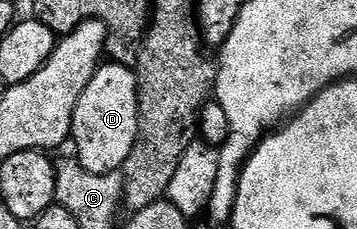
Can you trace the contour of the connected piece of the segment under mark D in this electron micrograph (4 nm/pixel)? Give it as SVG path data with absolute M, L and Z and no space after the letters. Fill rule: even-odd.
M104 63L96 70L93 79L86 85L82 96L78 99L72 120L72 144L76 147L76 159L80 165L94 174L108 174L121 170L130 151L137 141L137 132L140 129L140 104L137 101L137 77L131 66L120 63Z

